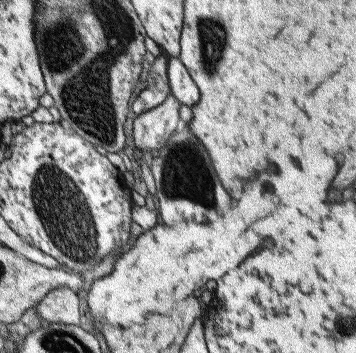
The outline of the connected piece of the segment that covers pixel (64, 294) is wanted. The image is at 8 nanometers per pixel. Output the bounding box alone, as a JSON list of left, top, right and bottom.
[36,286,81,326]

